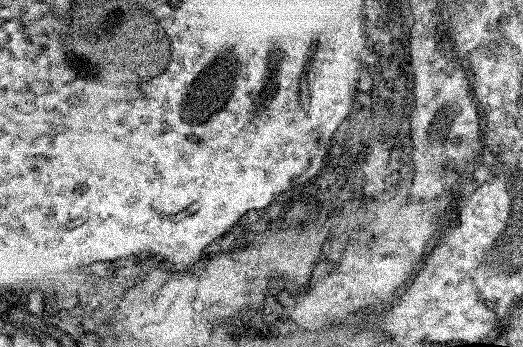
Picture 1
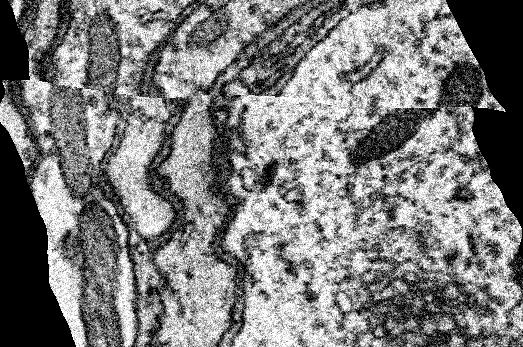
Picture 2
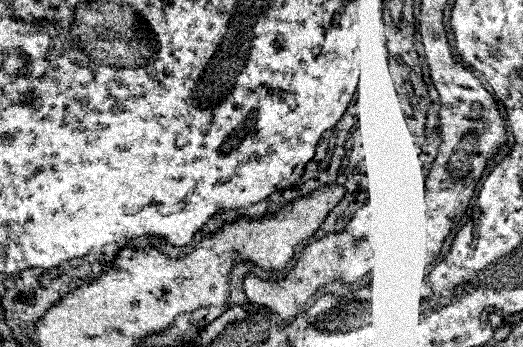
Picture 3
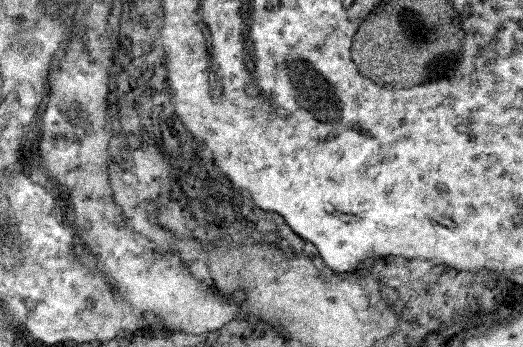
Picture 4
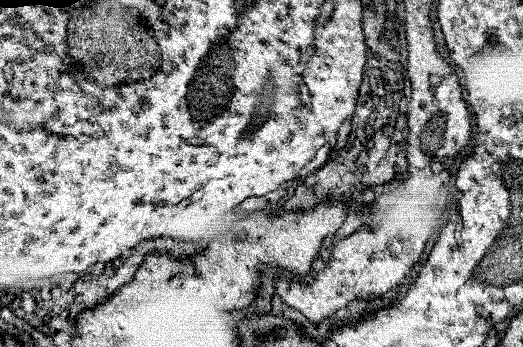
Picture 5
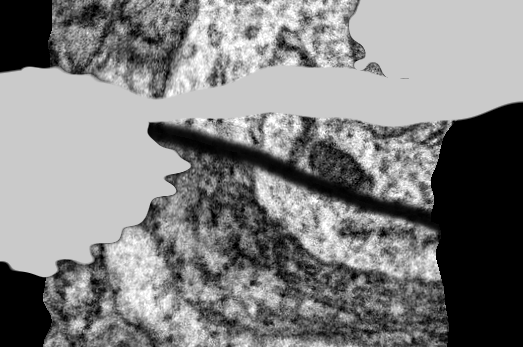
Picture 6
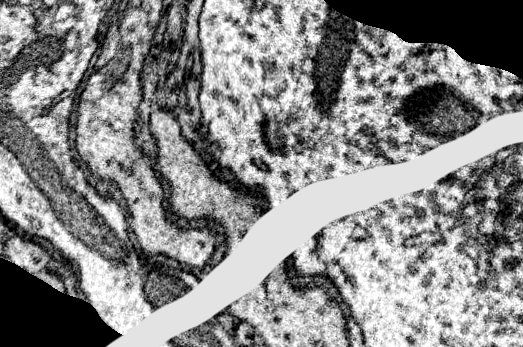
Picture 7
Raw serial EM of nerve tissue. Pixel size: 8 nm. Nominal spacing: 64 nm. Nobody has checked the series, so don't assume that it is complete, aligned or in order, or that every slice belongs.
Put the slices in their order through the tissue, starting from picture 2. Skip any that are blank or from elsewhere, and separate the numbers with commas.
2, 7, 3, 5, 1, 4, 6

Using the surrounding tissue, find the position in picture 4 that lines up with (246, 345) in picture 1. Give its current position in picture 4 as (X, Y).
(276, 345)

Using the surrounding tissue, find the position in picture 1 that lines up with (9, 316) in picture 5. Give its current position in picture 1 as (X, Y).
(17, 319)

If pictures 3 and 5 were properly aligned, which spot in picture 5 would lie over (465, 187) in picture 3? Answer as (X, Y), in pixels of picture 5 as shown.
(438, 173)

